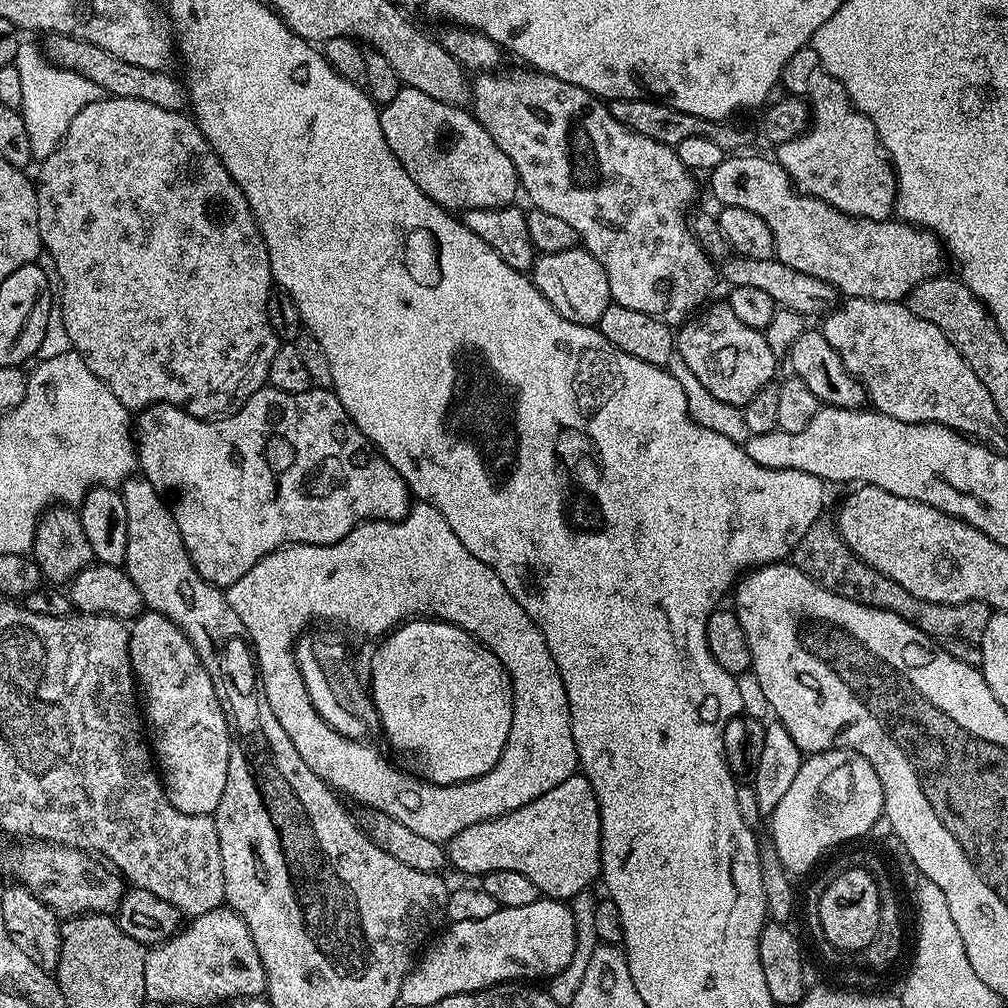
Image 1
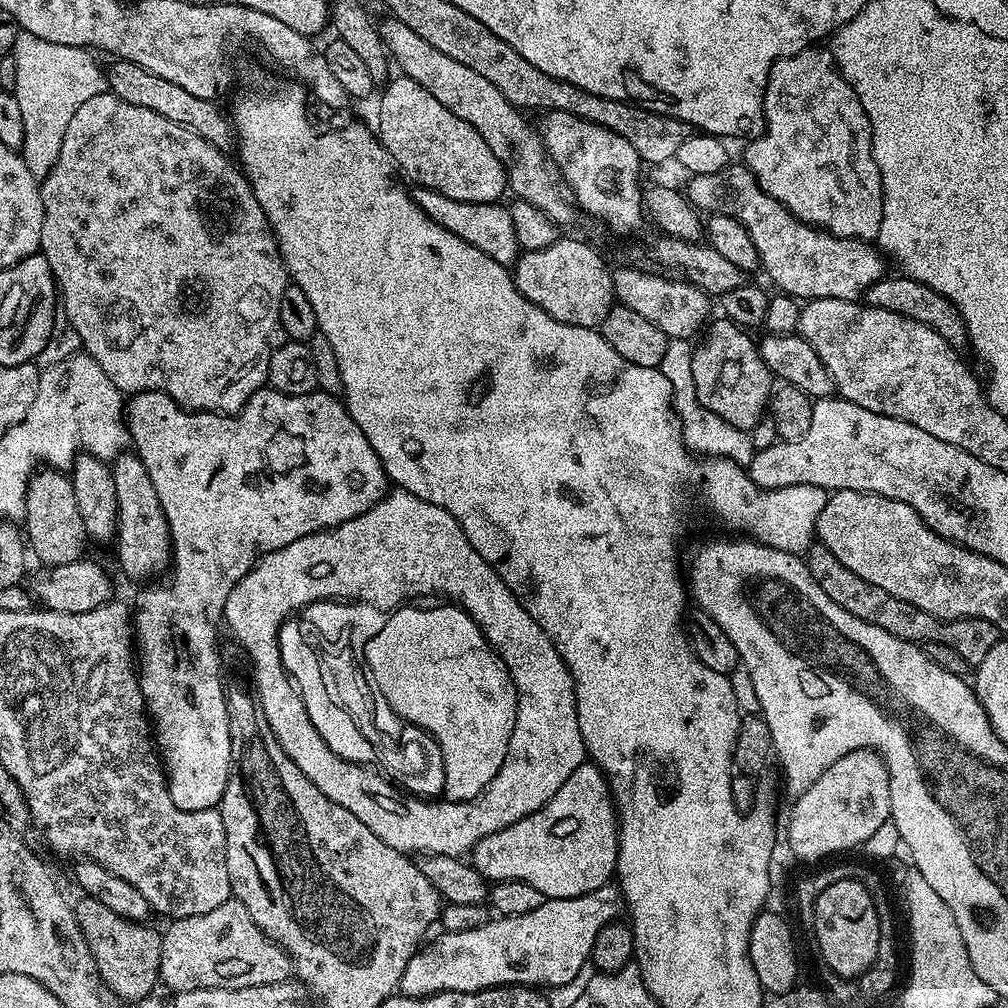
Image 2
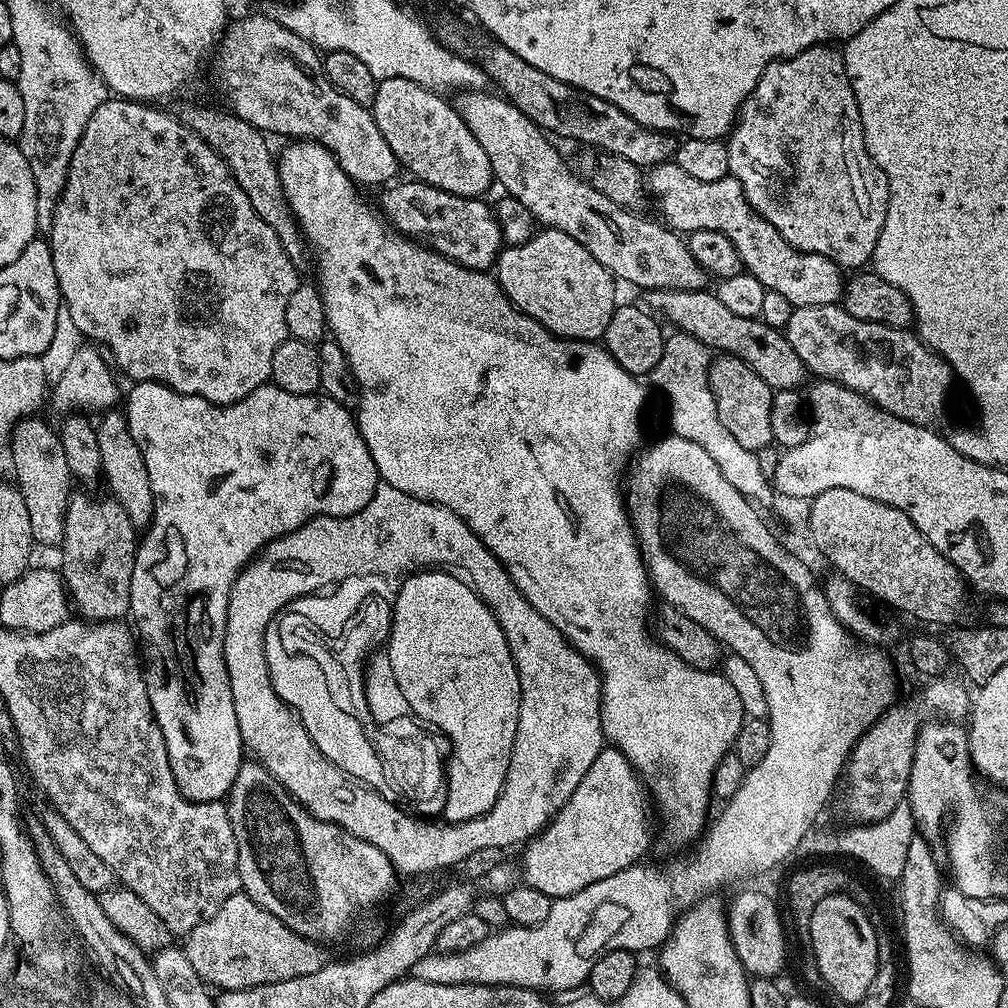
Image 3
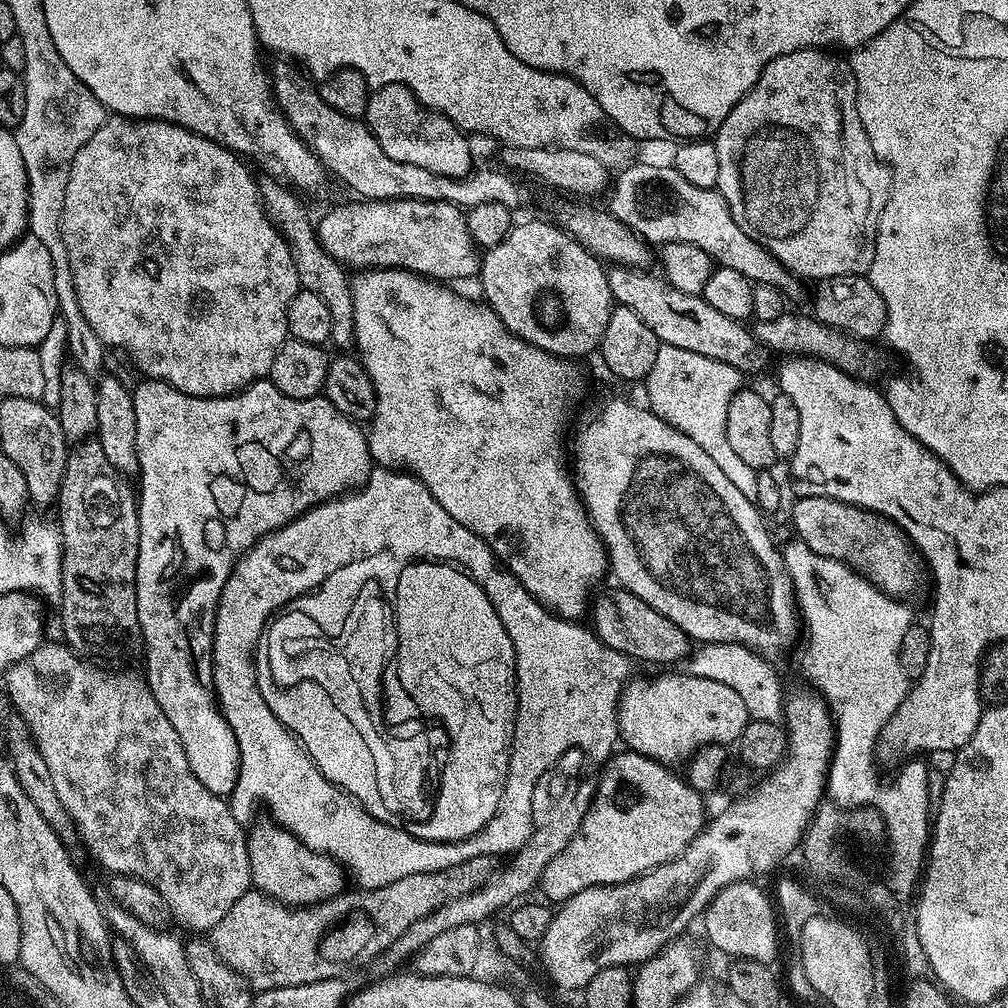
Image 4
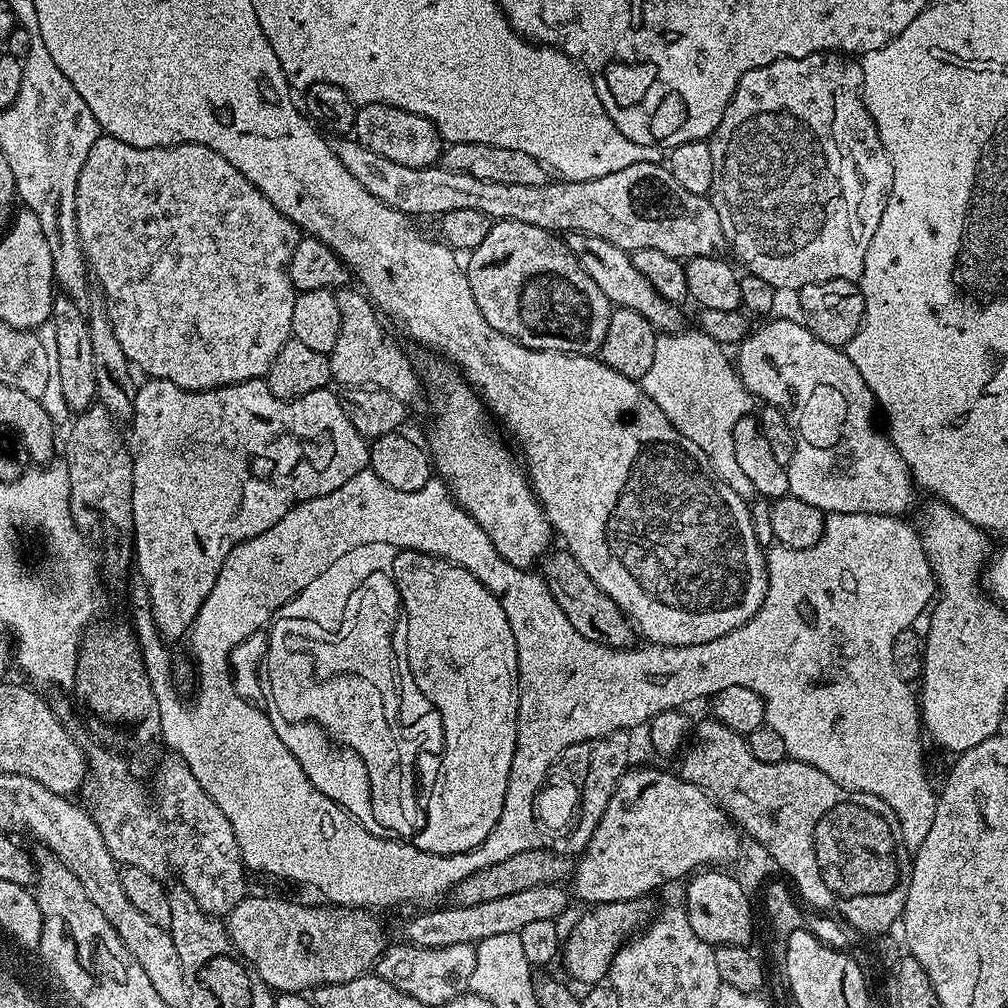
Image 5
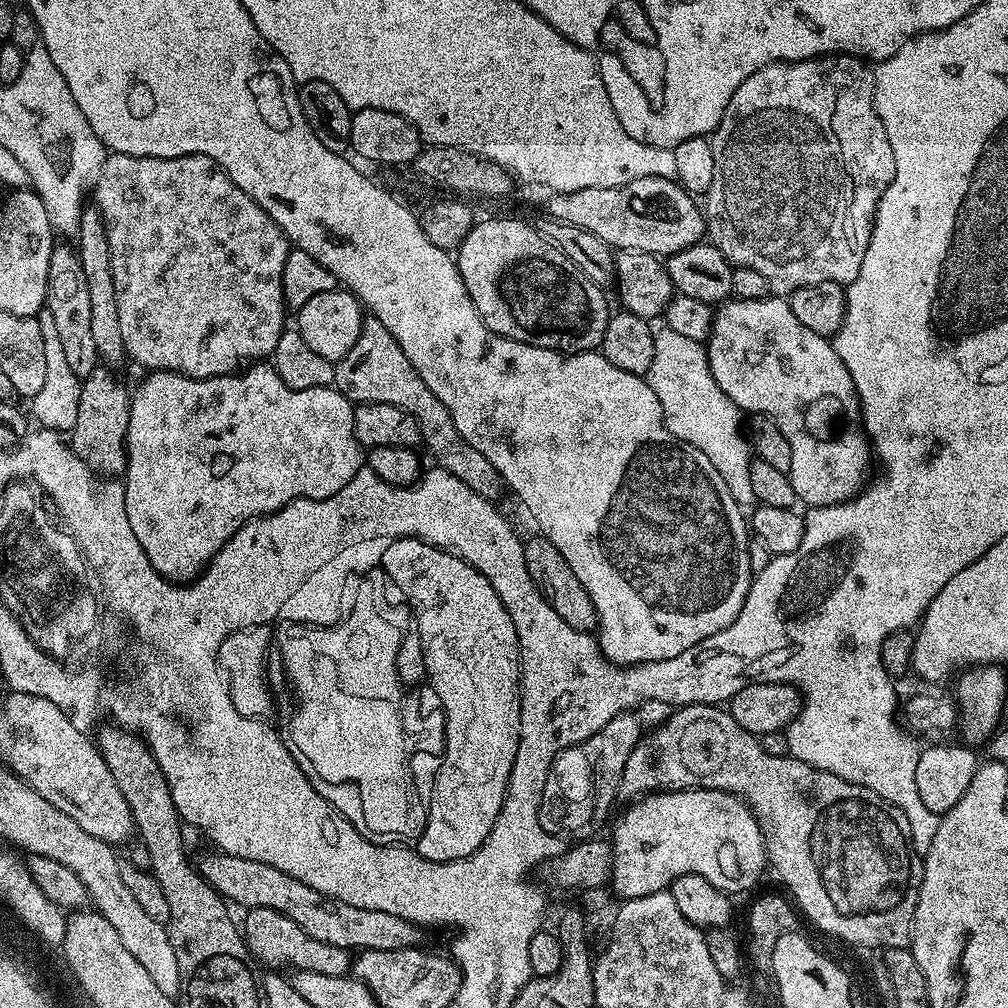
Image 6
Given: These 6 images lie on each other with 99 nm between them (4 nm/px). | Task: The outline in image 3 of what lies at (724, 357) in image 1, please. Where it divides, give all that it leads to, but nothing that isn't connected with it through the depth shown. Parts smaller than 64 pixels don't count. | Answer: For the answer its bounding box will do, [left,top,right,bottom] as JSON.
[708,355,773,453]

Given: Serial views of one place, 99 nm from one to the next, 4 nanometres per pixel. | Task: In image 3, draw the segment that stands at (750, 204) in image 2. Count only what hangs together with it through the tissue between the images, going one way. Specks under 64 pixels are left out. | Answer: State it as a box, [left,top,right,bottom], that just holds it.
[646,162,845,308]

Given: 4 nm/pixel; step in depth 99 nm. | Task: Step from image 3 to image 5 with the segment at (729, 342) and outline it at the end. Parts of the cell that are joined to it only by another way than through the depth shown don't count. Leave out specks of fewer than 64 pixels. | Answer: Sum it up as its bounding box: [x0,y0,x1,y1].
[563,232,681,334]

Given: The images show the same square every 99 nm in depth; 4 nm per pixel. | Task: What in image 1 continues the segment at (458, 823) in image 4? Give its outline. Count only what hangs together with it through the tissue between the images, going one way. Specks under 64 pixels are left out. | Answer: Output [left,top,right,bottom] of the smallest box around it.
[372,618,512,784]

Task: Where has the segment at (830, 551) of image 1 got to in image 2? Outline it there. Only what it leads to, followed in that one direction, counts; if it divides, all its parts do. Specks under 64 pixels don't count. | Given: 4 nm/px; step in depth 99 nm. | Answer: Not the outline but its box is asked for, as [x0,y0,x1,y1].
[806,546,1002,666]

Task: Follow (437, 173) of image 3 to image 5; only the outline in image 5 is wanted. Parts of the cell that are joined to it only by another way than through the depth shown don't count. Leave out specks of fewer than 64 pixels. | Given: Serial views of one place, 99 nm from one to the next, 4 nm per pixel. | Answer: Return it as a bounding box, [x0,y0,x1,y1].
[354,104,442,168]

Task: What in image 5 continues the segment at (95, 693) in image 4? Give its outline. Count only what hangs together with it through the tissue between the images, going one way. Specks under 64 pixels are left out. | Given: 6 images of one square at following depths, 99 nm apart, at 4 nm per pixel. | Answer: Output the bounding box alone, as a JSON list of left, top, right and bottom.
[78,750,246,918]

